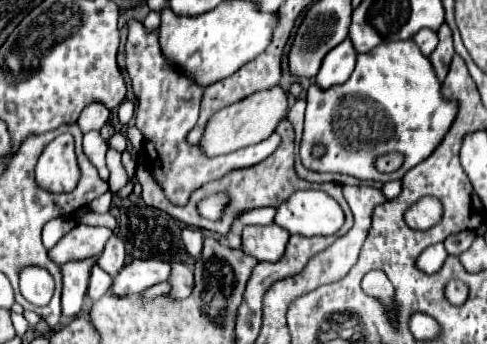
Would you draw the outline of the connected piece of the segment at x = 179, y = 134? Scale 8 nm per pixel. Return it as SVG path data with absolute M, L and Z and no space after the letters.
M129 20L127 24L127 44L125 44L125 68L131 78L131 88L137 100L137 116L135 124L145 136L145 152L151 162L151 174L155 182L163 188L167 200L177 206L185 206L191 194L201 188L203 184L225 176L225 172L251 168L261 160L269 158L281 144L279 134L271 134L267 140L253 144L245 150L237 150L229 156L215 156L209 158L201 152L201 146L191 146L185 136L197 122L199 116L199 102L205 92L205 86L199 86L191 80L185 72L173 66L165 54L161 52L157 28L147 30L143 22Z

